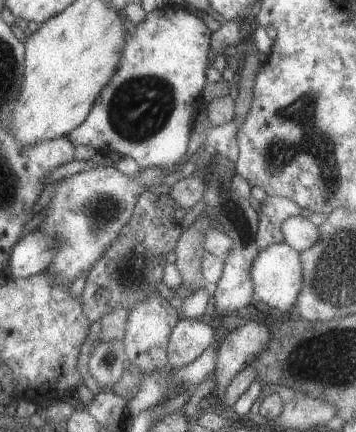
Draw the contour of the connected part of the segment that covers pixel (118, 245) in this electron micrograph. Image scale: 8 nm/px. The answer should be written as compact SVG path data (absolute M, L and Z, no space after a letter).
M144 191L137 196L128 222L118 238L106 248L100 260L89 268L83 291L82 310L90 322L99 320L115 308L130 311L148 296L158 294L156 286L162 282L166 253L173 250L181 232L180 220L186 210L168 193Z

